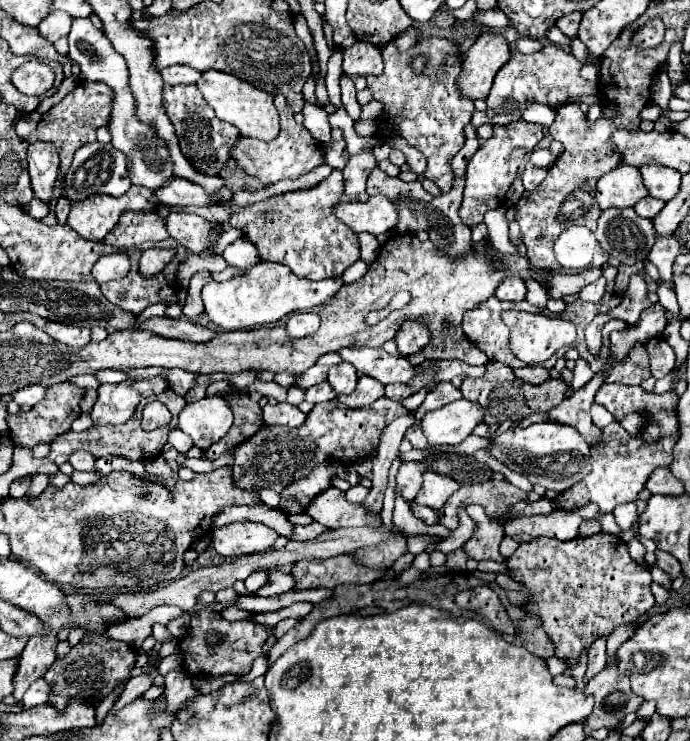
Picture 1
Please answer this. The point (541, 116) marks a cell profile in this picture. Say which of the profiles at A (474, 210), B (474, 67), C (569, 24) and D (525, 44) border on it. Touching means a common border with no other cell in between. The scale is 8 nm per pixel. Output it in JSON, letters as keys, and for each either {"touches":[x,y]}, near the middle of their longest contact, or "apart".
{"A":{"touches":[532,122]},"B":"apart","C":"apart","D":"apart"}

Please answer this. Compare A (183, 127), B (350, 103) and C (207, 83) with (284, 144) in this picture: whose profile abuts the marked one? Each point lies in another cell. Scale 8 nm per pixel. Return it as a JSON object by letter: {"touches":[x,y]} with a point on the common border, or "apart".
{"A":{"touches":[233,147]},"B":"apart","C":{"touches":[278,122]}}

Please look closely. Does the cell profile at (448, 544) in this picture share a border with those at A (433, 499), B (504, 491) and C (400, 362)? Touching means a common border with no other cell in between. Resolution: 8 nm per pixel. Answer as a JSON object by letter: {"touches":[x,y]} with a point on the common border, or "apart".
{"A":"apart","B":{"touches":[458,518]},"C":"apart"}

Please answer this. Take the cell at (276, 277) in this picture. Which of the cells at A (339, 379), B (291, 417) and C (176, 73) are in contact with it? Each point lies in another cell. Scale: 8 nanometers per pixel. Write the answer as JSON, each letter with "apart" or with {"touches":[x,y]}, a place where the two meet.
{"A":"apart","B":"apart","C":"apart"}

